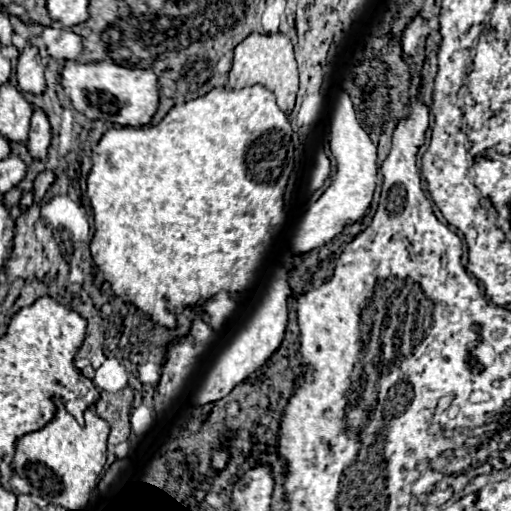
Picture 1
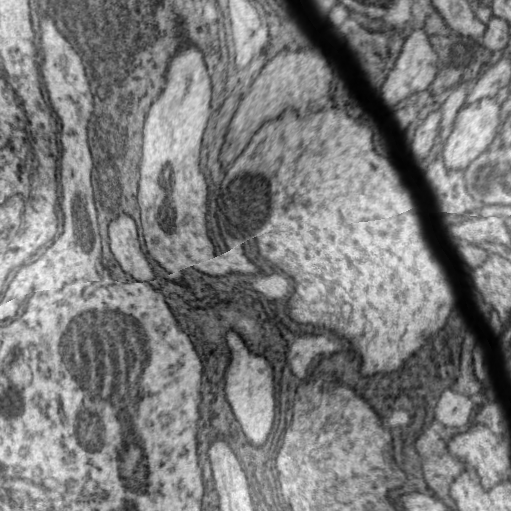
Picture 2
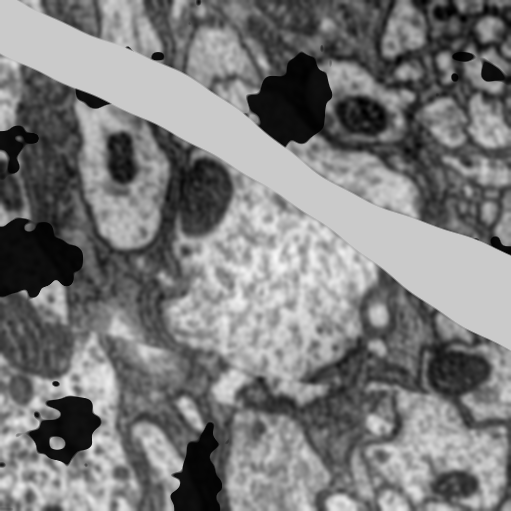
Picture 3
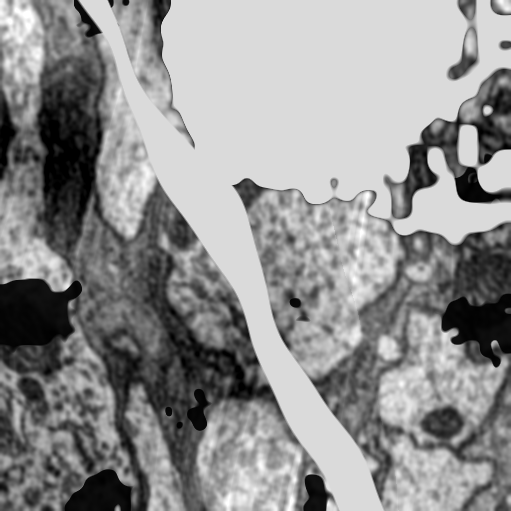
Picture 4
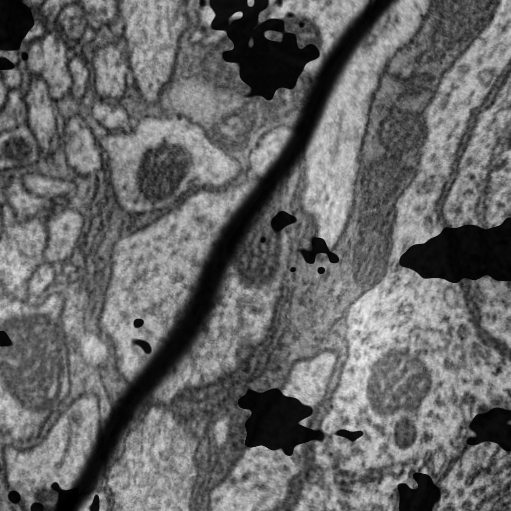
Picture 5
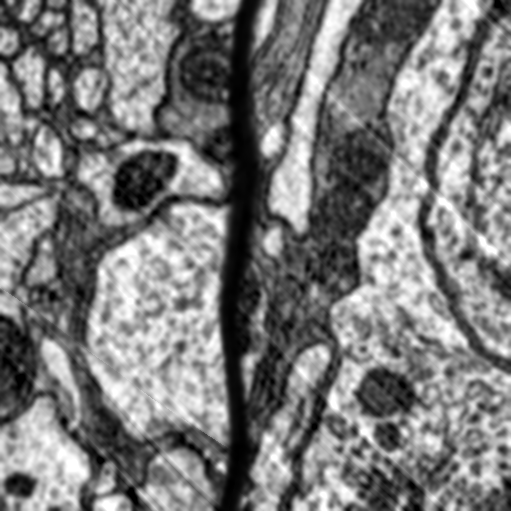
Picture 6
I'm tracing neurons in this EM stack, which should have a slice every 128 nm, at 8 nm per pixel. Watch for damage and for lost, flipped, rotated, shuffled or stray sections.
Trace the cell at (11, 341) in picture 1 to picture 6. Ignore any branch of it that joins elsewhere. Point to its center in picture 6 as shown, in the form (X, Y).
(37, 468)

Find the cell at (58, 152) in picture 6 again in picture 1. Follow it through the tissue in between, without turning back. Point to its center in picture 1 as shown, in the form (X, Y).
(40, 131)

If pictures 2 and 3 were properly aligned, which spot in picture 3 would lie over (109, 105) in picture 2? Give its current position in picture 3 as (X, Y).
(34, 92)

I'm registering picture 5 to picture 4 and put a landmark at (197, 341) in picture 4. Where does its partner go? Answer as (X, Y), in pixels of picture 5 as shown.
(222, 361)

